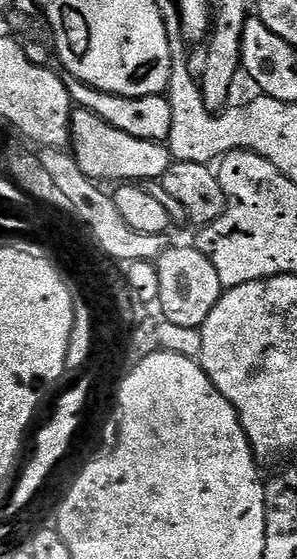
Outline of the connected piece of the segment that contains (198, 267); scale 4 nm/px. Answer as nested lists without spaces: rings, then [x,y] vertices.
[[[169,245],[167,250],[163,250],[159,258],[154,262],[158,272],[158,309],[160,308],[163,321],[170,324],[181,325],[182,328],[188,328],[195,331],[203,327],[204,322],[210,316],[210,312],[218,304],[222,293],[222,287],[218,280],[218,272],[214,272],[214,264],[195,245],[176,246]]]

